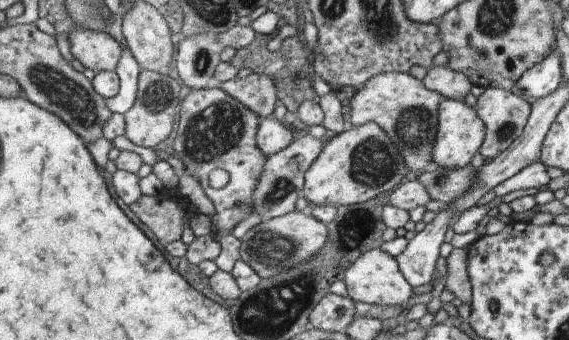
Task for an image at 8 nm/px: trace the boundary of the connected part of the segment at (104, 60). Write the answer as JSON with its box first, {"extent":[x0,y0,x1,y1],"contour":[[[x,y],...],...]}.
{"extent":[66,27,120,73],"contour":[[[72,27],[66,33],[69,52],[81,67],[95,73],[114,71],[120,58],[120,44],[112,36],[78,27]]]}

